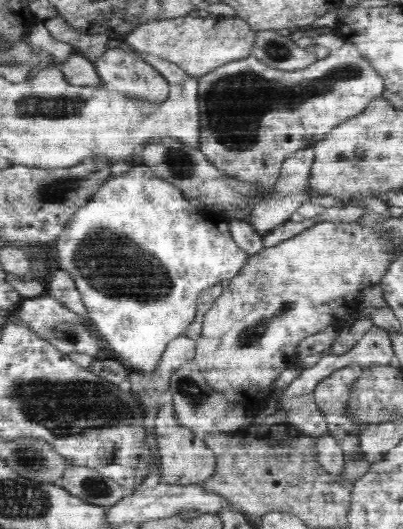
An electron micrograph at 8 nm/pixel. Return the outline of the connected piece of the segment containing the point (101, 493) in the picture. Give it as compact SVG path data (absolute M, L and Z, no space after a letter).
M67 465L58 484L85 502L108 508L127 496L117 481L89 467Z

